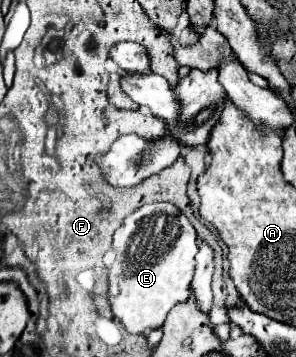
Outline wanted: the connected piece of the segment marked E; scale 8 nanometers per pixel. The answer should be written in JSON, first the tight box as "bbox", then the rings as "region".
{"bbox":[108,203,196,333],"region":[[[150,203],[124,219],[114,233],[112,249],[116,261],[108,271],[110,305],[128,333],[142,333],[162,327],[168,311],[188,299],[192,271],[196,267],[196,229],[172,203]]]}

